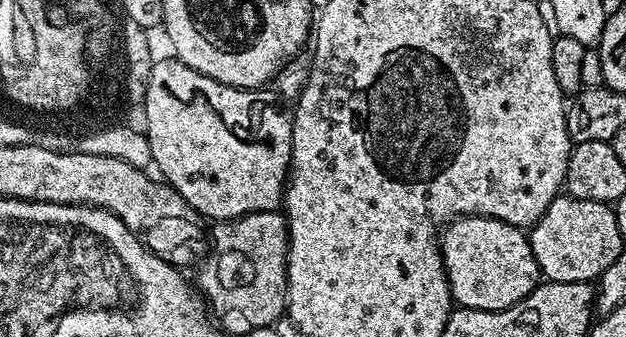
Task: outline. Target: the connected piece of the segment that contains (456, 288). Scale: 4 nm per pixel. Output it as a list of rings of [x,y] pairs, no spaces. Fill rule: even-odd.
[[[459,217],[445,226],[439,237],[441,258],[445,264],[445,277],[453,300],[462,309],[499,311],[519,303],[539,284],[537,260],[531,251],[526,230],[518,229],[511,223],[503,223],[494,217]]]

